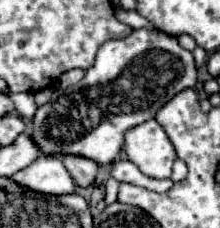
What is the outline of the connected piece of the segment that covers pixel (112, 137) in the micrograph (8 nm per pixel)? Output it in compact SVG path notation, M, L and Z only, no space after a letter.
M133 30L129 36L119 40L109 40L97 52L95 64L85 72L85 76L69 86L69 88L55 88L49 102L39 106L33 118L33 138L37 138L37 146L41 146L43 154L81 154L85 158L93 158L97 164L113 162L123 148L125 132L155 118L157 110L169 102L177 92L185 88L193 88L197 82L197 70L193 64L193 54L177 44L177 38L167 36L163 32L151 30Z

